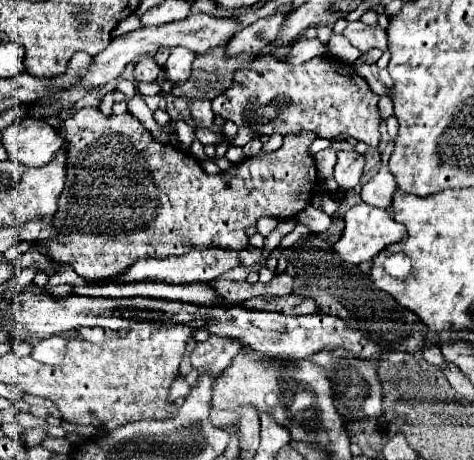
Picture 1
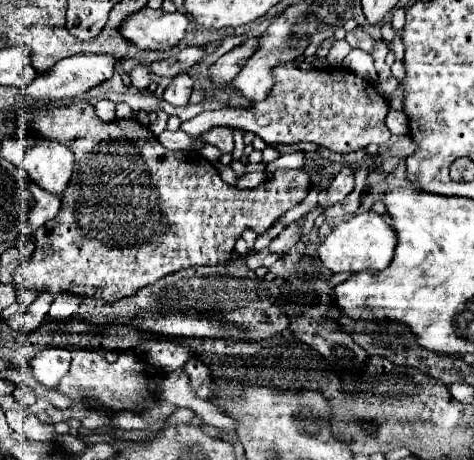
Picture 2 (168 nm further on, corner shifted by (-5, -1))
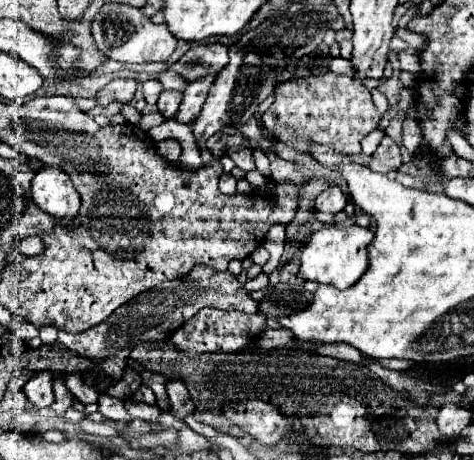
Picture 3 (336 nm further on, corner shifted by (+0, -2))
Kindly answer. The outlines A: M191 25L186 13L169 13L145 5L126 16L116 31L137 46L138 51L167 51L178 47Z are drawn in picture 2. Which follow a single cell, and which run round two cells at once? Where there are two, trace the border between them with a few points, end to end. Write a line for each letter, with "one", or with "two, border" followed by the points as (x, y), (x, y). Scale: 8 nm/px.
A: one

